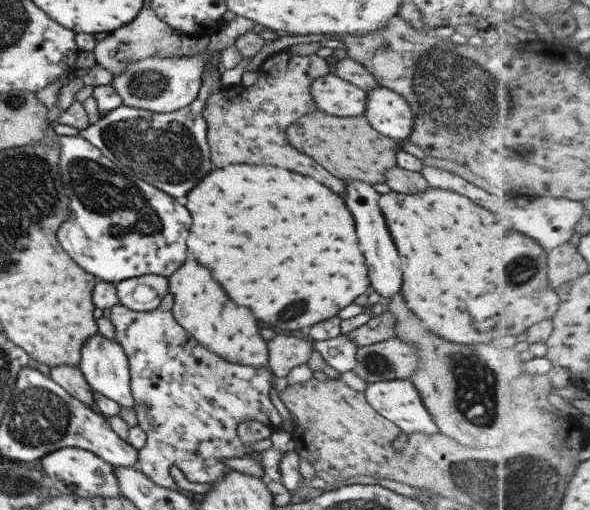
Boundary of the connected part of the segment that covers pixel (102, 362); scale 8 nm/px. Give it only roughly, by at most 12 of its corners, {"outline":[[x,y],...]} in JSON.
{"outline":[[88,337],[78,364],[92,390],[132,408],[129,362],[115,340]]}

